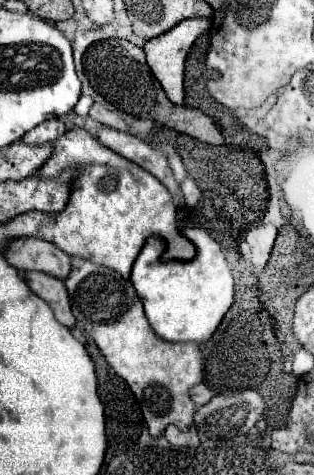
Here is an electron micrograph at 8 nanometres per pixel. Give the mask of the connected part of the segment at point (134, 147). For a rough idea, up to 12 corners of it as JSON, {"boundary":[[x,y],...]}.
{"boundary":[[99,128],[97,140],[151,172],[177,206],[183,192],[163,152],[133,134]]}

